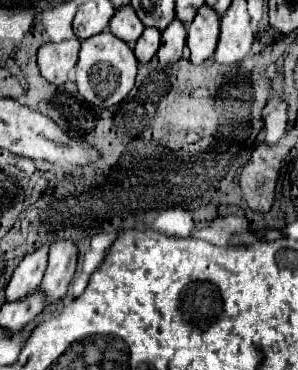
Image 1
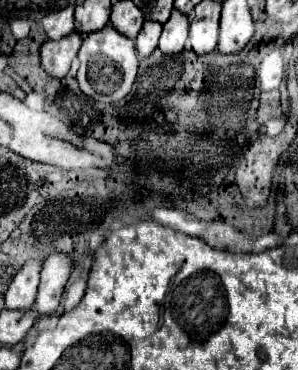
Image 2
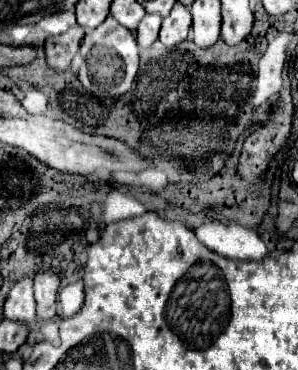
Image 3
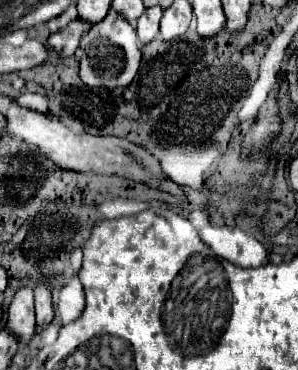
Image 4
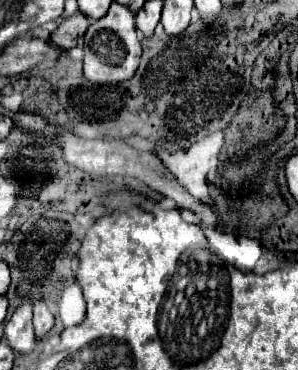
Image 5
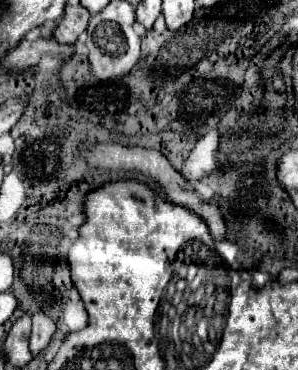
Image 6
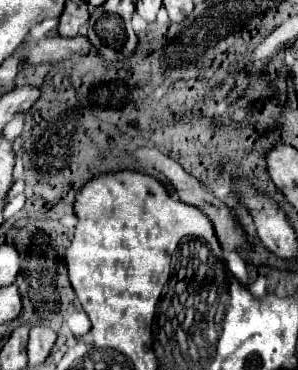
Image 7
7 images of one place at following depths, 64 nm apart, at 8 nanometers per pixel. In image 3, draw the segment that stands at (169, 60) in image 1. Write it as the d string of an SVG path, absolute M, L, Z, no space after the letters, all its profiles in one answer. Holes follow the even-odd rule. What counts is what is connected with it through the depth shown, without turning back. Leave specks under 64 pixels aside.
M180 2L174 4L170 16L162 22L162 28L160 28L160 42L166 46L166 48L174 48L178 46L180 42L186 40L188 36L188 30L190 30L190 12L186 6L182 6Z

